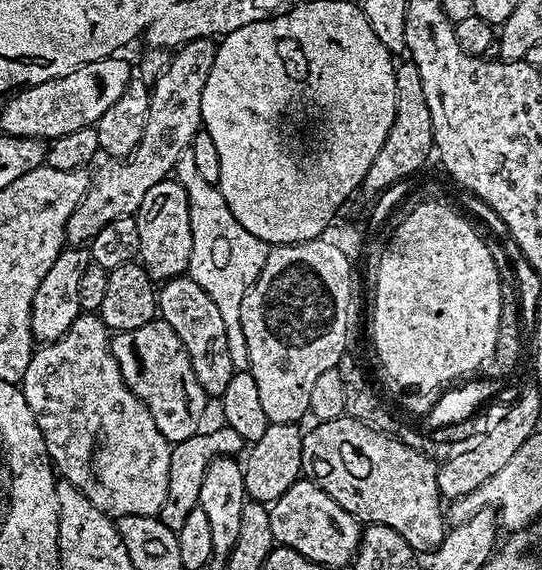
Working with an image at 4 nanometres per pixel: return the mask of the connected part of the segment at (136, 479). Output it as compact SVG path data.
M82 313L69 332L54 343L38 346L25 370L25 400L45 438L50 460L64 482L75 485L91 505L110 517L125 514L160 516L167 497L171 445L159 433L155 417L127 389L113 356L111 335L100 314Z

